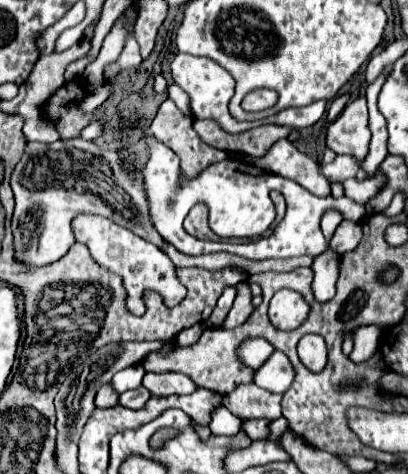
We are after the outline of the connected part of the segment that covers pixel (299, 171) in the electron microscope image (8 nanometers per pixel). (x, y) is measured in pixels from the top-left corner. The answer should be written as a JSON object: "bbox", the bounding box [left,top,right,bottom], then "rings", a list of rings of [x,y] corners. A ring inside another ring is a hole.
{"bbox":[245,139,329,195],"rings":[[[287,139],[275,143],[269,149],[269,153],[261,159],[255,157],[245,157],[245,159],[265,171],[273,171],[275,175],[283,175],[297,181],[315,195],[329,195],[329,181],[321,175],[319,165],[305,153],[299,153],[295,145],[289,143]]]}

